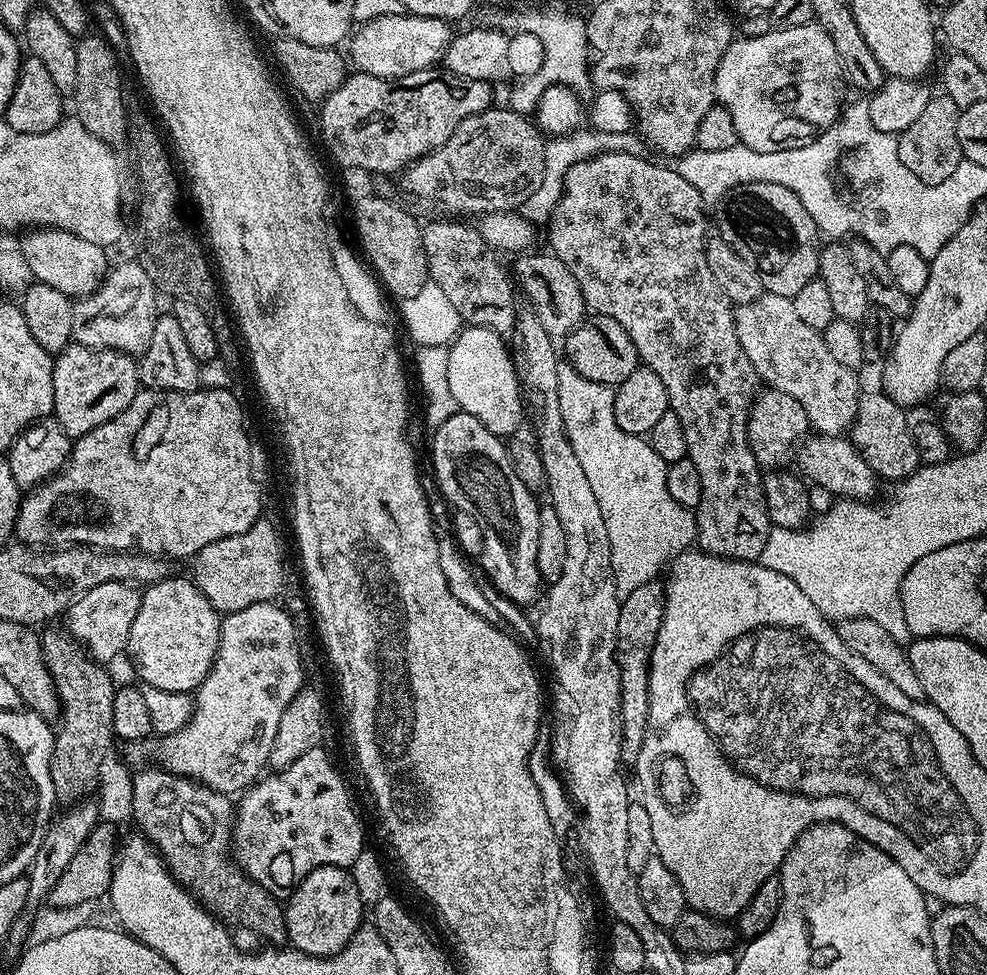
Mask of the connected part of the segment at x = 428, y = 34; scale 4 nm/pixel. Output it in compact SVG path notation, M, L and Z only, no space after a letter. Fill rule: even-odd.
M389 14L374 17L361 23L351 33L346 44L349 52L347 55L356 72L365 72L374 78L387 80L406 78L406 74L418 74L418 70L426 70L443 61L446 46L454 35L453 29L448 28L451 28L449 21L425 16Z

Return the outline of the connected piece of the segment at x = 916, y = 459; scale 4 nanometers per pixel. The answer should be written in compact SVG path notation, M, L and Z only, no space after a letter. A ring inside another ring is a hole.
M882 390L865 391L861 395L860 405L856 411L856 422L850 429L850 439L881 481L902 481L907 476L915 474L916 469L921 467L918 446L914 446L914 424L913 421L908 421L908 416L904 412L907 411Z

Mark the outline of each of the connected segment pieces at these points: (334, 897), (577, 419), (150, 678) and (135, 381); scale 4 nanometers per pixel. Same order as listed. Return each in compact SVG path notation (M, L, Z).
M315 868L308 877L301 880L295 888L291 889L286 900L284 917L286 918L286 930L288 931L287 943L297 952L305 952L307 956L333 956L335 952L341 952L350 942L350 938L362 927L360 920L364 916L364 900L362 889L355 884L355 878L347 868Z
M568 363L560 364L558 406L562 406L564 434L570 446L574 446L574 454L578 454L578 463L582 465L586 479L590 481L594 498L598 498L598 506L606 522L606 534L610 538L610 562L616 583L616 595L623 598L634 594L638 586L657 579L669 561L696 544L696 513L693 509L684 508L674 502L674 498L670 496L670 490L666 488L669 465L662 458L658 458L658 454L654 454L647 439L630 434L622 430L622 426L618 426L618 418L614 418L615 397L615 391L609 385L590 382L590 378L582 378L582 374L578 374Z
M165 578L143 589L138 618L134 618L134 626L130 626L127 655L132 655L132 664L136 672L149 688L158 690L174 690L175 692L195 693L200 683L208 677L208 671L216 660L216 652L220 648L221 613L202 594L202 590L191 579L172 580Z
M75 342L63 348L52 365L54 374L54 419L70 438L85 436L90 430L110 422L141 391L137 361L125 352L87 348Z

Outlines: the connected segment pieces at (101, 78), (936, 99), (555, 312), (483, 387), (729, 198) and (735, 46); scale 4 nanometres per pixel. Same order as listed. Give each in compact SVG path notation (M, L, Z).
M85 34L76 40L78 54L78 86L74 93L76 100L75 119L90 130L98 139L113 146L129 135L129 113L124 112L124 84L120 81L120 64L116 52L100 36Z
M943 94L933 95L926 102L926 110L914 121L905 132L898 136L898 158L902 158L902 166L910 170L922 182L941 184L946 182L958 170L960 161L964 159L958 146L958 118L960 108L954 106L953 100Z
M544 251L545 253L535 252L515 257L515 283L517 285L520 283L524 287L524 296L532 303L529 304L530 310L538 318L538 322L542 322L546 334L550 334L554 338L569 336L586 316L582 290L574 278L574 274L570 274L570 270L566 270L566 266L562 266L562 262L557 256L551 255L547 251Z
M465 327L452 341L449 352L449 384L459 411L468 412L495 436L508 438L524 416L521 385L516 379L513 357L504 349L505 341L488 328Z
M750 182L730 189L720 199L720 203L715 205L714 212L716 212L715 231L756 271L765 293L773 292L791 298L794 294L798 294L798 290L802 290L802 286L806 286L806 282L817 279L822 236L814 218L806 214L806 206L802 206L794 190L778 186L774 182Z
M815 22L806 26L773 28L771 32L766 34L758 34L757 36L741 35L739 38L733 39L731 46L726 50L726 54L718 66L714 86L716 87L716 103L721 104L726 110L730 110L730 118L734 118L737 141L750 146L750 150L758 150L759 152L794 150L798 146L806 146L811 140L817 140L840 117L842 105L845 103L844 88L846 89L846 81L838 58L838 50L834 50L834 42L830 42L830 34L826 34L826 30L822 30L820 25Z

